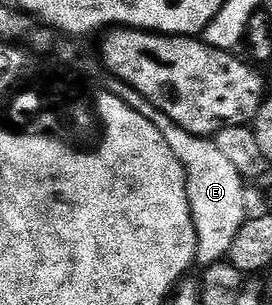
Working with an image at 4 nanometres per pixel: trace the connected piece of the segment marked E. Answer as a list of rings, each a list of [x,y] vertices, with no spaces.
[[[111,80],[108,91],[114,97],[119,97],[128,107],[140,111],[144,119],[151,121],[158,128],[160,135],[172,147],[172,151],[180,159],[180,163],[186,172],[186,186],[188,187],[188,203],[192,207],[192,219],[196,227],[196,239],[198,240],[198,255],[196,258],[199,266],[215,265],[225,258],[226,252],[232,247],[232,239],[236,239],[236,231],[246,222],[248,210],[246,210],[246,189],[244,178],[238,174],[236,167],[232,167],[231,161],[224,156],[224,151],[213,140],[197,137],[184,127],[172,123],[164,111],[152,107],[144,95],[140,95],[128,83]]]

